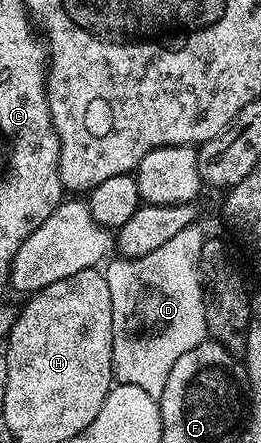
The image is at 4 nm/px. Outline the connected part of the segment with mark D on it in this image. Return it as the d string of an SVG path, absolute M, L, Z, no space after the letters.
M195 223L184 227L157 251L143 257L111 260L104 269L112 295L114 381L140 387L155 399L162 396L168 371L172 371L176 359L208 337L202 277L198 273L200 251L208 237L200 226Z

